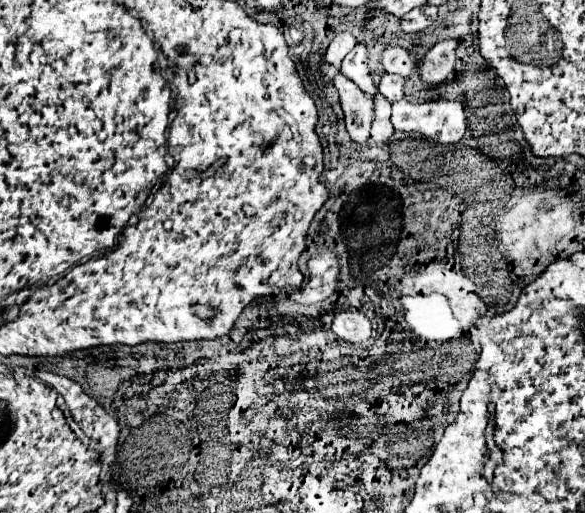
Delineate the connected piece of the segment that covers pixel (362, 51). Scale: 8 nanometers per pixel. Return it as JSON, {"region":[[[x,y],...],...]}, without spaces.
{"region":[[[364,42],[358,43],[348,53],[341,65],[341,73],[347,75],[363,92],[374,96],[377,87],[374,84],[372,73],[368,69],[368,51]]]}

